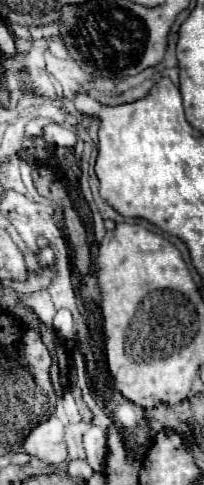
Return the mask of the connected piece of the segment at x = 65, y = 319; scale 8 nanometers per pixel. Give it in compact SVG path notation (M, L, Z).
M59 309L55 315L55 321L53 321L53 327L55 327L55 333L59 335L59 338L73 339L73 315L71 315L71 311Z

